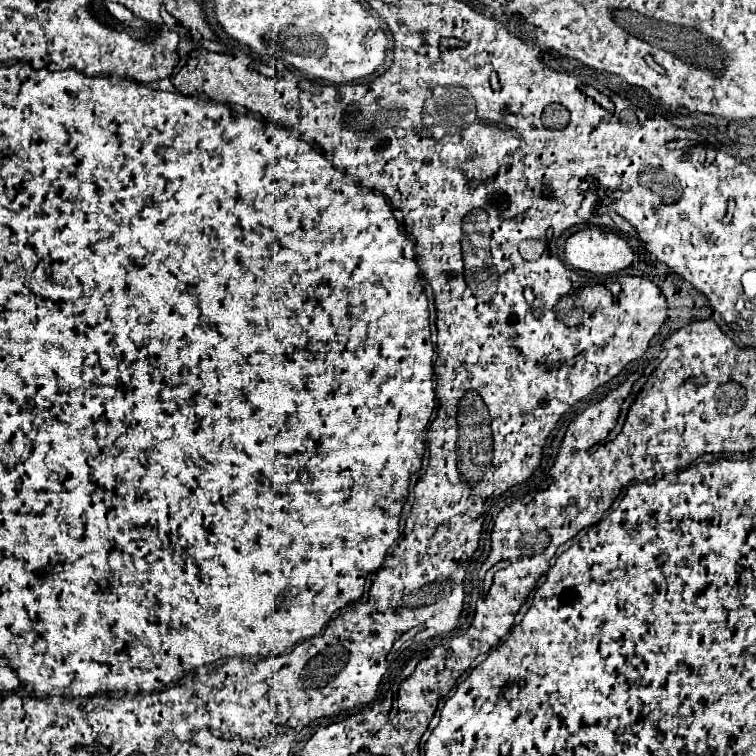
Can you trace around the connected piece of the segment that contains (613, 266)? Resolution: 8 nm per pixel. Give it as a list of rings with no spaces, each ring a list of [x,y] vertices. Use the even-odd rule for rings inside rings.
[[[584,228],[564,242],[566,262],[592,274],[618,274],[632,264],[632,248],[612,230]]]

